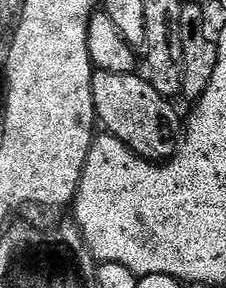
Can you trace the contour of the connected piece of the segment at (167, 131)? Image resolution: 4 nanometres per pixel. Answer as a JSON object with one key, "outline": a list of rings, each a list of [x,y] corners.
{"outline":[[[93,70],[92,92],[99,126],[107,134],[118,137],[138,157],[148,163],[166,163],[180,150],[180,140],[186,130],[182,115],[176,112],[176,103],[162,97],[143,74],[123,75]]]}

